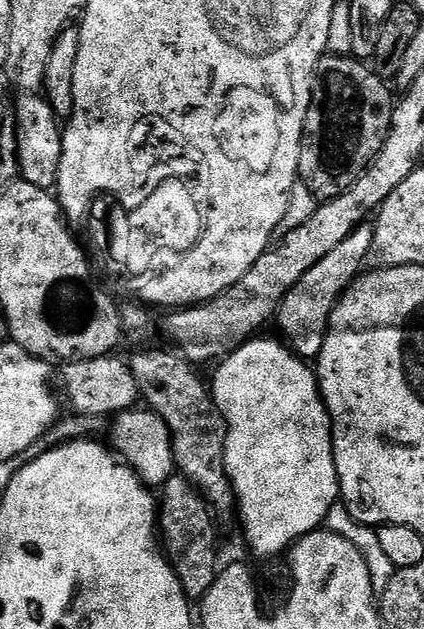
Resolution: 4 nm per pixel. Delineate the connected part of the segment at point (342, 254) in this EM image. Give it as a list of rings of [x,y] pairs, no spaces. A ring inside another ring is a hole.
[[[366,223],[351,231],[351,235],[343,239],[343,243],[338,243],[327,255],[323,255],[323,259],[319,259],[319,263],[315,263],[315,267],[311,267],[311,271],[307,271],[307,275],[303,275],[303,279],[299,279],[299,283],[295,283],[292,291],[282,299],[275,321],[276,324],[281,324],[280,336],[298,357],[315,359],[319,351],[323,351],[329,317],[350,285],[361,276],[371,251],[372,238],[372,224]]]

